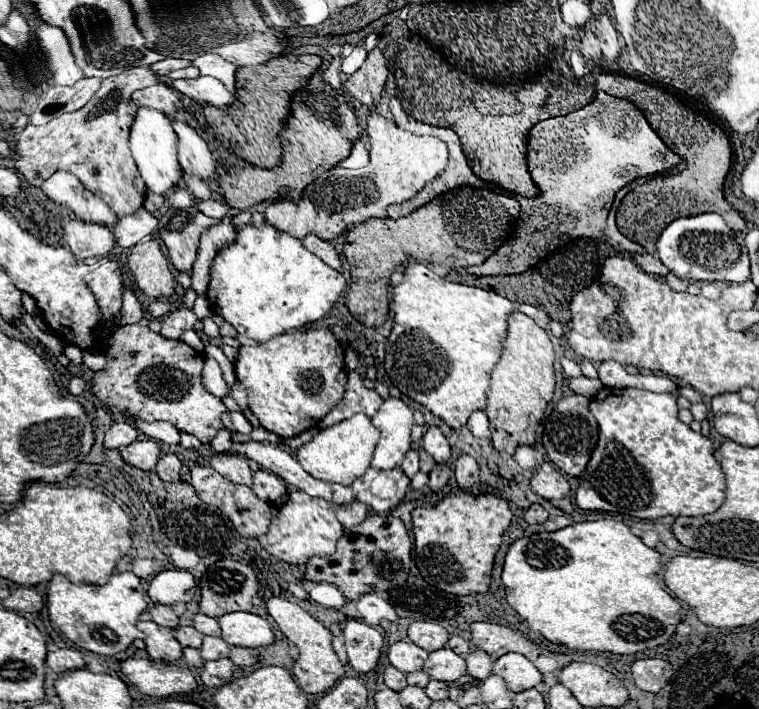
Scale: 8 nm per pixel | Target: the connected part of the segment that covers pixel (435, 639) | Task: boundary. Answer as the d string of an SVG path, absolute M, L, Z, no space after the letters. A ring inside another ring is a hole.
M414 621L410 627L408 627L408 639L412 643L416 643L418 647L426 649L426 651L436 651L436 649L442 649L450 635L444 627L436 625L436 623L428 623L428 621Z

